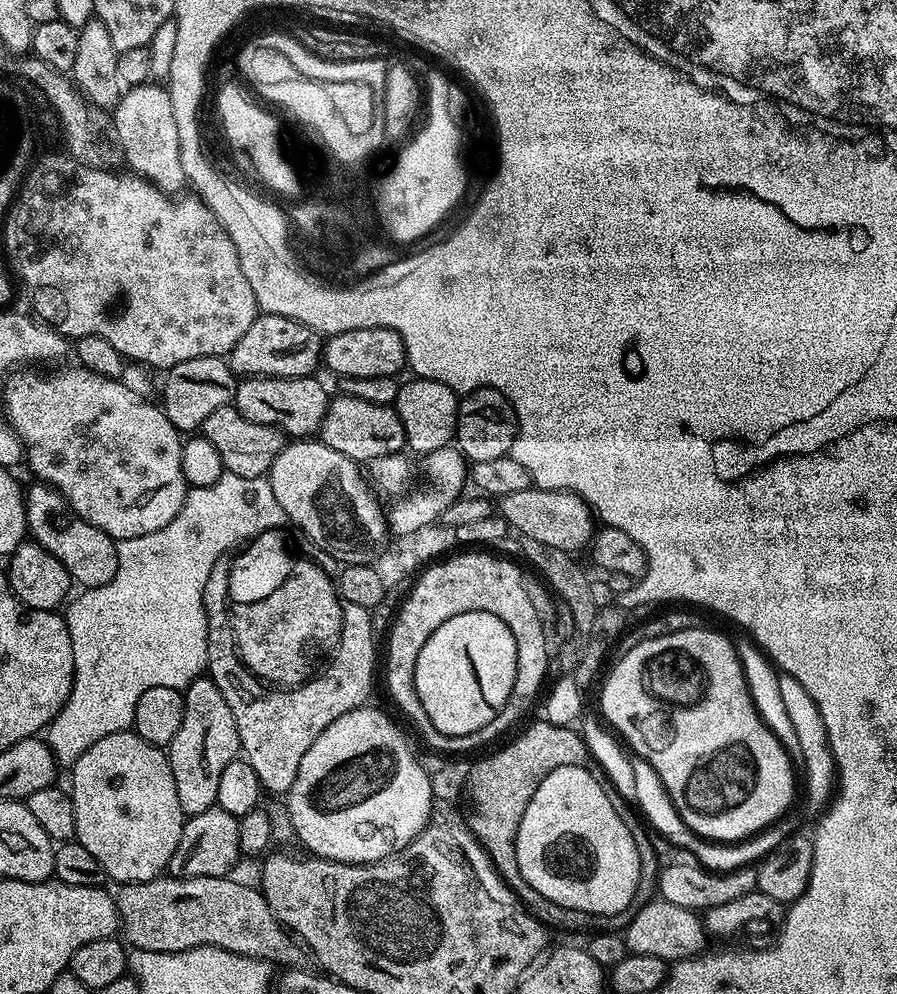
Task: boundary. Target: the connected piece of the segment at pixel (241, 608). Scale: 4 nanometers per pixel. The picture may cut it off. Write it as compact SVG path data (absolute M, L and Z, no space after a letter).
M295 561L291 574L268 598L231 607L236 651L244 665L263 681L299 686L315 675L320 658L327 659L335 651L343 613L333 579L312 562Z

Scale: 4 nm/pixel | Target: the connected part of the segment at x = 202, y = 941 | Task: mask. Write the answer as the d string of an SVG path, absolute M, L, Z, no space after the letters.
M157 876L150 882L125 884L115 893L116 908L120 911L122 936L133 949L141 952L185 952L191 948L214 946L234 954L266 960L285 969L301 967L306 960L306 949L283 924L278 922L274 910L266 902L259 887L239 884L228 876Z

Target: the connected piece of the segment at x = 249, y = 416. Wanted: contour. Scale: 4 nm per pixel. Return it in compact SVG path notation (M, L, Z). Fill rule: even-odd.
M249 376L241 379L236 385L234 407L240 411L242 418L250 422L258 422L262 426L277 428L288 438L312 438L317 435L326 418L330 393L324 389L324 384L311 376Z

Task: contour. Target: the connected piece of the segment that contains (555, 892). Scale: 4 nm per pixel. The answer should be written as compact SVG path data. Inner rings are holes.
M558 766L558 770L550 770L550 774L546 774L546 778L538 786L538 790L534 790L534 798L530 798L530 802L526 806L526 814L522 814L522 822L518 826L516 869L522 874L522 878L526 878L526 882L530 882L530 886L534 886L534 890L538 890L538 894L542 894L542 898L550 898L550 902L554 902L558 906L579 912L589 912L592 916L613 916L626 910L626 906L632 904L636 887L640 881L640 855L638 846L634 846L634 838L630 834L630 830L622 822L621 809L616 808L615 802L608 797L607 790L596 781L596 775L595 771L587 772L578 766Z

